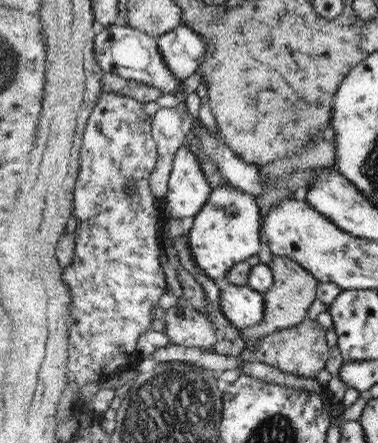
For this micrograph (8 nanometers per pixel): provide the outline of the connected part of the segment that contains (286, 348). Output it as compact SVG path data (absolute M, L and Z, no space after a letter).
M306 317L298 325L268 334L259 343L253 357L282 372L316 378L329 359L330 348L326 344L326 332L318 320Z

